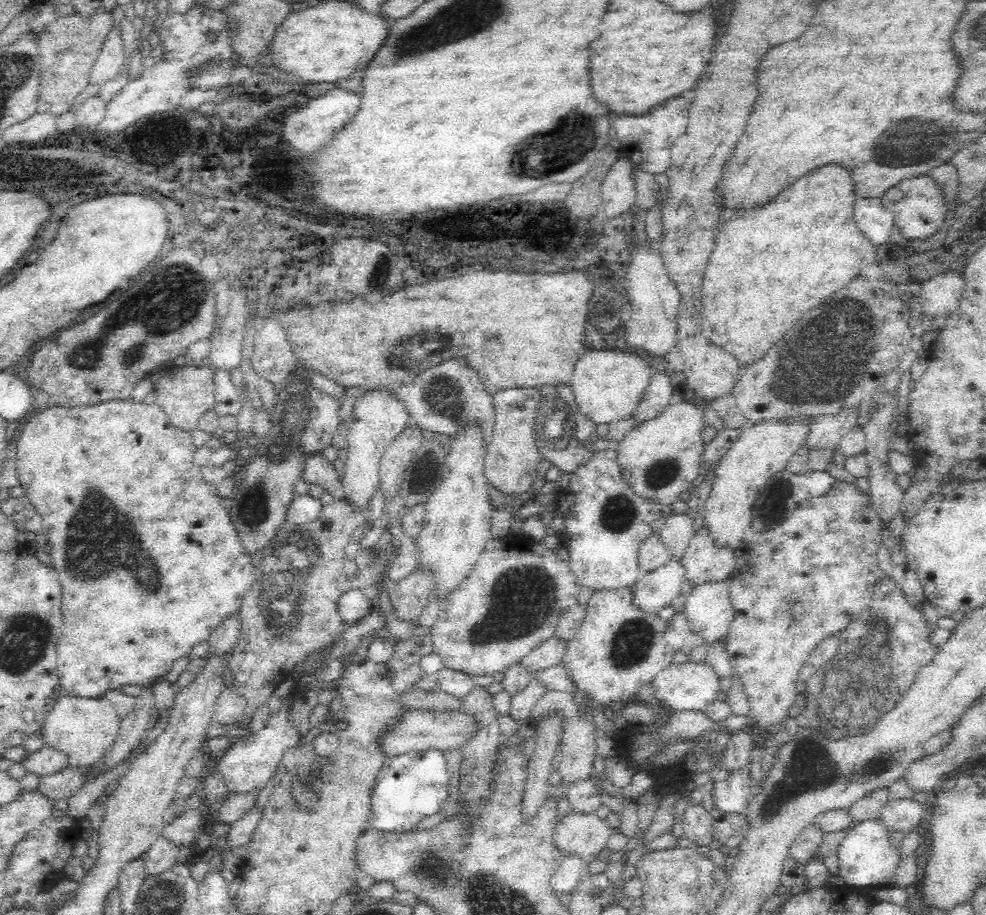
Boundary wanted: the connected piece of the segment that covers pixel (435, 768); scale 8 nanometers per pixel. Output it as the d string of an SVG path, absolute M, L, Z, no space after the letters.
M414 748L404 754L385 757L369 798L370 826L381 831L403 833L415 830L416 824L426 816L439 813L450 794L450 776L443 754L439 748Z

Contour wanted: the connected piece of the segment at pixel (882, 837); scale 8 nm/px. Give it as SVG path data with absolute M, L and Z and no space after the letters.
M880 818L862 821L856 824L849 834L839 842L836 854L838 856L839 878L850 886L888 885L892 872L899 865L898 848L888 842L888 832L882 827Z

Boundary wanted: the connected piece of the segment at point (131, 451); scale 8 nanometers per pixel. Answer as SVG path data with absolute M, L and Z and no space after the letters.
M112 399L92 405L76 404L70 407L51 403L42 412L31 414L22 421L20 436L16 440L16 454L12 459L16 477L26 493L25 496L42 517L42 533L52 547L48 561L58 572L64 592L64 630L57 646L57 671L63 694L76 698L99 699L108 691L120 689L124 684L139 684L145 687L154 678L162 678L172 668L176 659L187 657L194 646L207 642L214 634L213 630L224 620L239 616L242 600L256 582L258 571L252 564L252 554L247 552L242 543L228 510L222 507L216 486L207 483L201 476L200 467L194 464L192 456L195 449L191 442L191 433L176 429L160 407L154 403L147 404L132 399Z

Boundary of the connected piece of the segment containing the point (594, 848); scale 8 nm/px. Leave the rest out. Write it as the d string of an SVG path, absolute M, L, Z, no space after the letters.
M566 814L560 820L553 836L554 847L562 855L562 860L572 857L580 859L588 868L594 860L598 860L600 852L608 848L607 844L612 830L596 815Z

